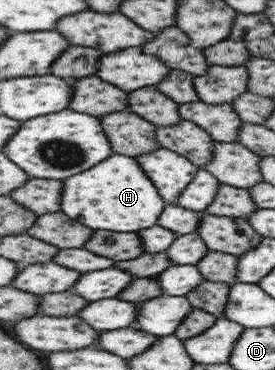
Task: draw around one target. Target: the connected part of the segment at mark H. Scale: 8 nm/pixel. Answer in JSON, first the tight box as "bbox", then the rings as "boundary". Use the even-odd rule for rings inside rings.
{"bbox":[60,155,165,233],"boundary":[[[110,155],[98,165],[64,181],[60,211],[90,229],[106,229],[118,233],[146,229],[156,223],[165,204],[144,174],[133,157]]]}

